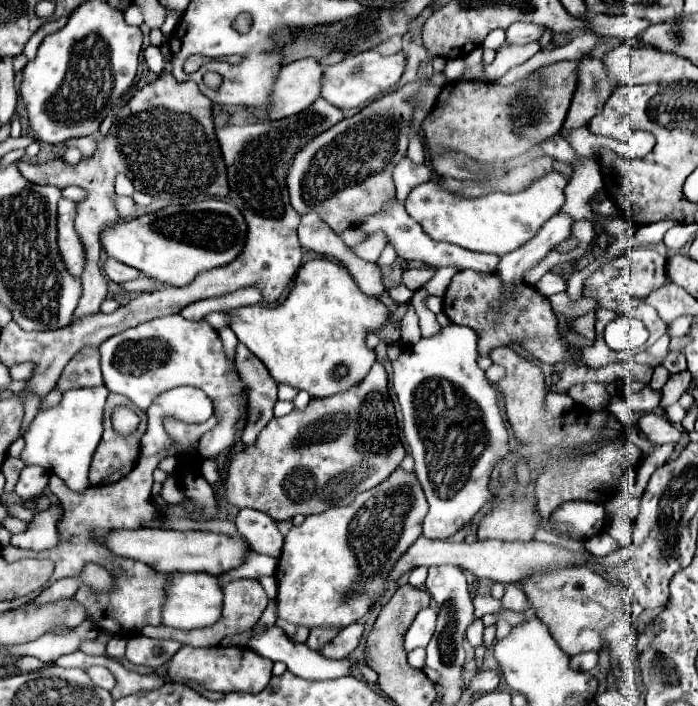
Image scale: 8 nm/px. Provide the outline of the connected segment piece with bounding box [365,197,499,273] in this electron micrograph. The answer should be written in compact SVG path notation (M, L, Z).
M391 197L391 201L387 201L387 205L383 205L383 209L379 213L368 216L367 228L381 228L387 235L387 241L395 245L397 255L409 261L421 261L425 265L431 265L435 269L439 267L455 267L457 271L463 269L471 269L477 273L495 273L499 257L497 255L489 255L489 253L471 253L459 245L451 245L451 243L443 243L443 241L435 241L431 237L427 237L427 233L423 233L423 227L419 223L415 223L407 211L405 205L399 203L397 197Z

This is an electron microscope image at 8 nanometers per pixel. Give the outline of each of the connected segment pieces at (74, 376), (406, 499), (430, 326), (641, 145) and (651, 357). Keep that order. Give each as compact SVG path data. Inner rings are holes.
M83 347L63 369L55 389L69 391L79 387L97 387L103 385L97 347Z
M401 467L381 485L361 493L353 505L331 507L325 513L309 515L299 527L293 527L285 537L283 553L277 565L277 617L313 627L337 627L343 629L351 623L361 621L369 609L387 591L387 573L395 567L395 561L415 543L421 535L421 523L427 515L427 501L415 473L405 473Z
M419 289L419 291L415 293L415 297L413 297L411 305L415 307L415 313L417 313L417 317L419 317L419 329L421 329L421 337L433 337L435 333L439 333L441 325L437 323L435 315L433 315L433 313L431 313L431 311L429 311L425 305L423 305L425 297L429 297L429 295L427 295L427 291Z
M631 131L631 137L629 137L629 141L615 141L615 139L611 139L611 137L601 137L603 139L603 143L607 141L607 147L609 147L609 151L615 151L617 155L621 155L621 153L625 153L623 157L645 157L647 153L649 153L649 149L653 147L653 137L647 137L647 139L641 139L641 135L645 137L645 133L643 131Z
M663 335L653 347L651 347L651 353L649 351L641 351L635 355L635 361L637 363L645 363L645 365L659 365L659 361L665 359L669 351L669 337Z

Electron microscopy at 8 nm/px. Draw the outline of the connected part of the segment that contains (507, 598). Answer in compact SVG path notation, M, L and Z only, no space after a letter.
M507 583L505 585L505 595L501 599L503 607L509 609L509 611L525 611L529 607L529 601L527 601L527 595L523 593L523 587L521 583Z

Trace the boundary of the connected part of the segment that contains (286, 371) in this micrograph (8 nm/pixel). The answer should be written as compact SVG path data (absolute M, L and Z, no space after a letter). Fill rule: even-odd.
M329 259L307 261L285 303L277 307L249 305L231 311L231 329L257 355L277 383L307 391L311 399L343 393L357 385L375 363L375 351L365 347L369 323L389 323L389 309L367 297L345 267Z

